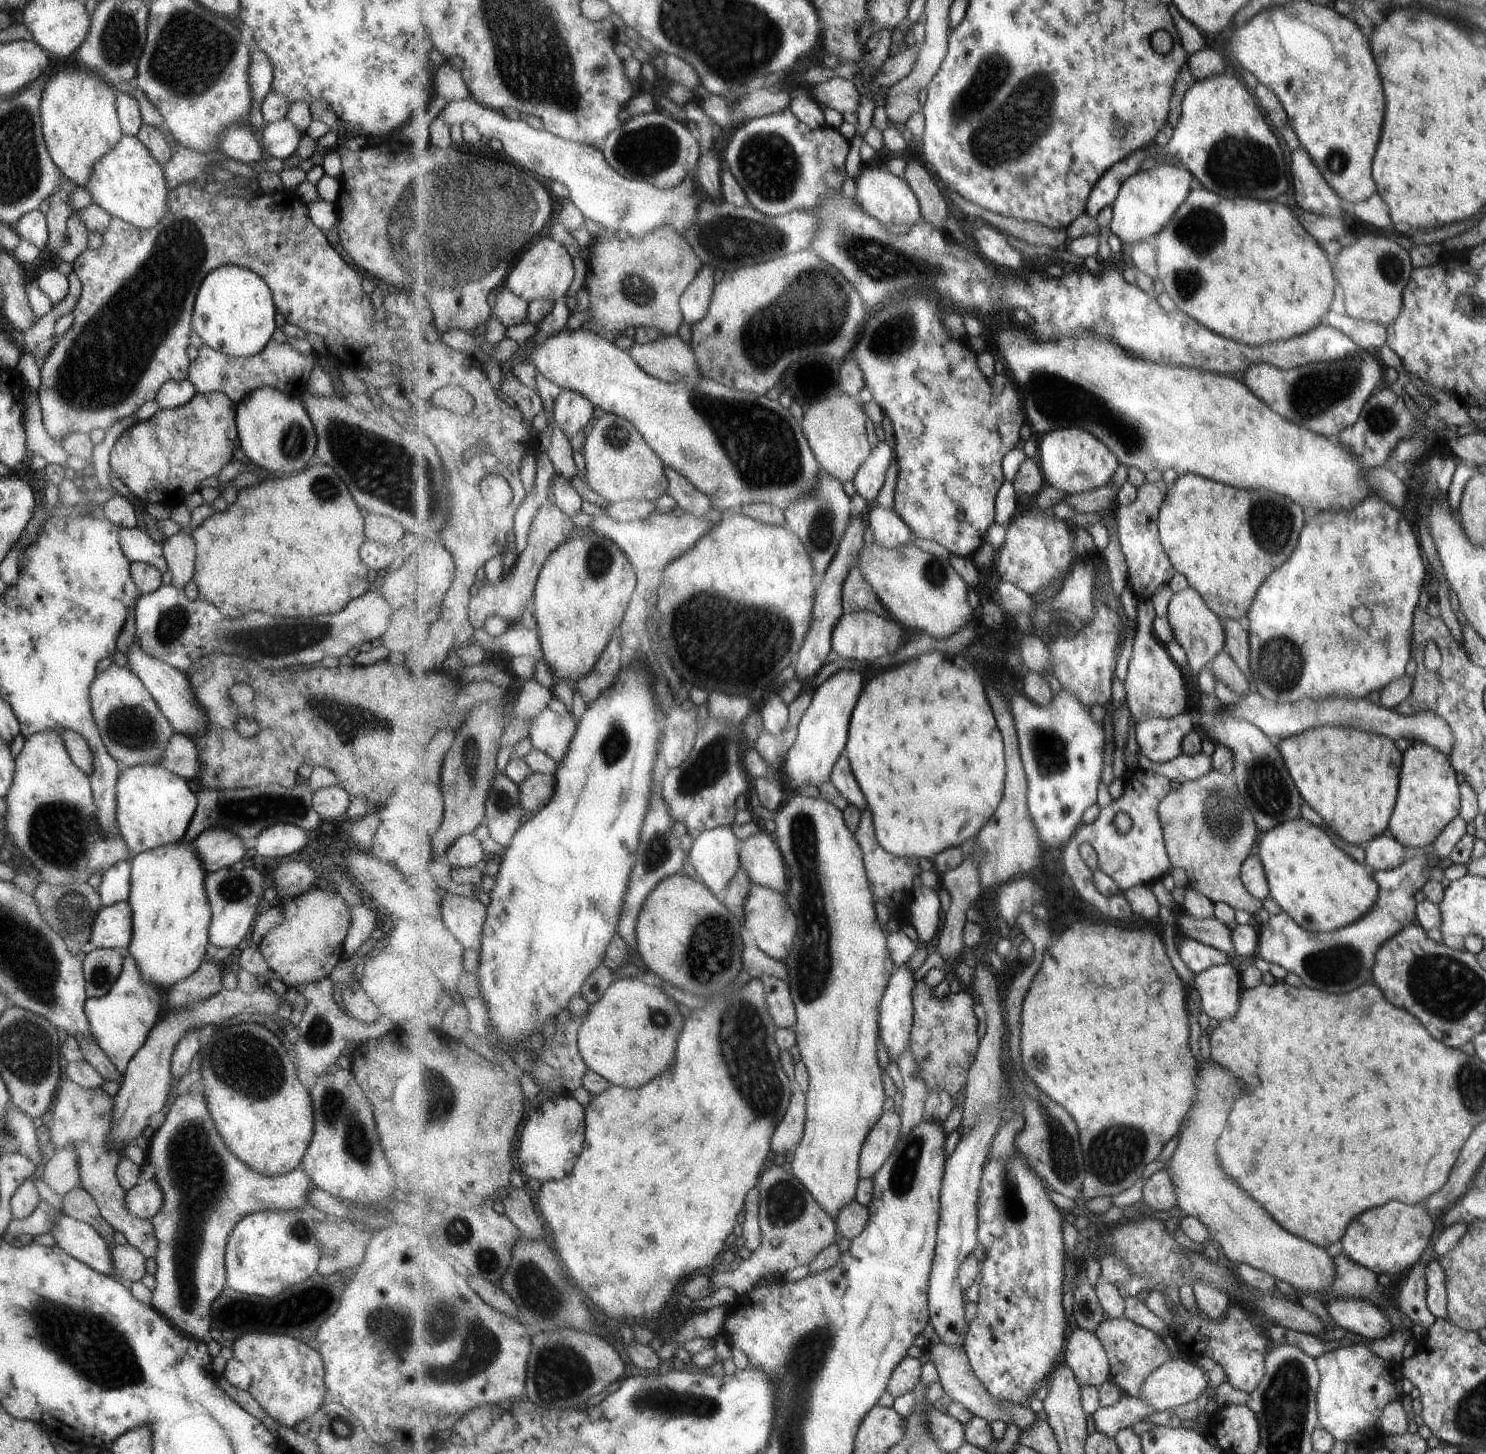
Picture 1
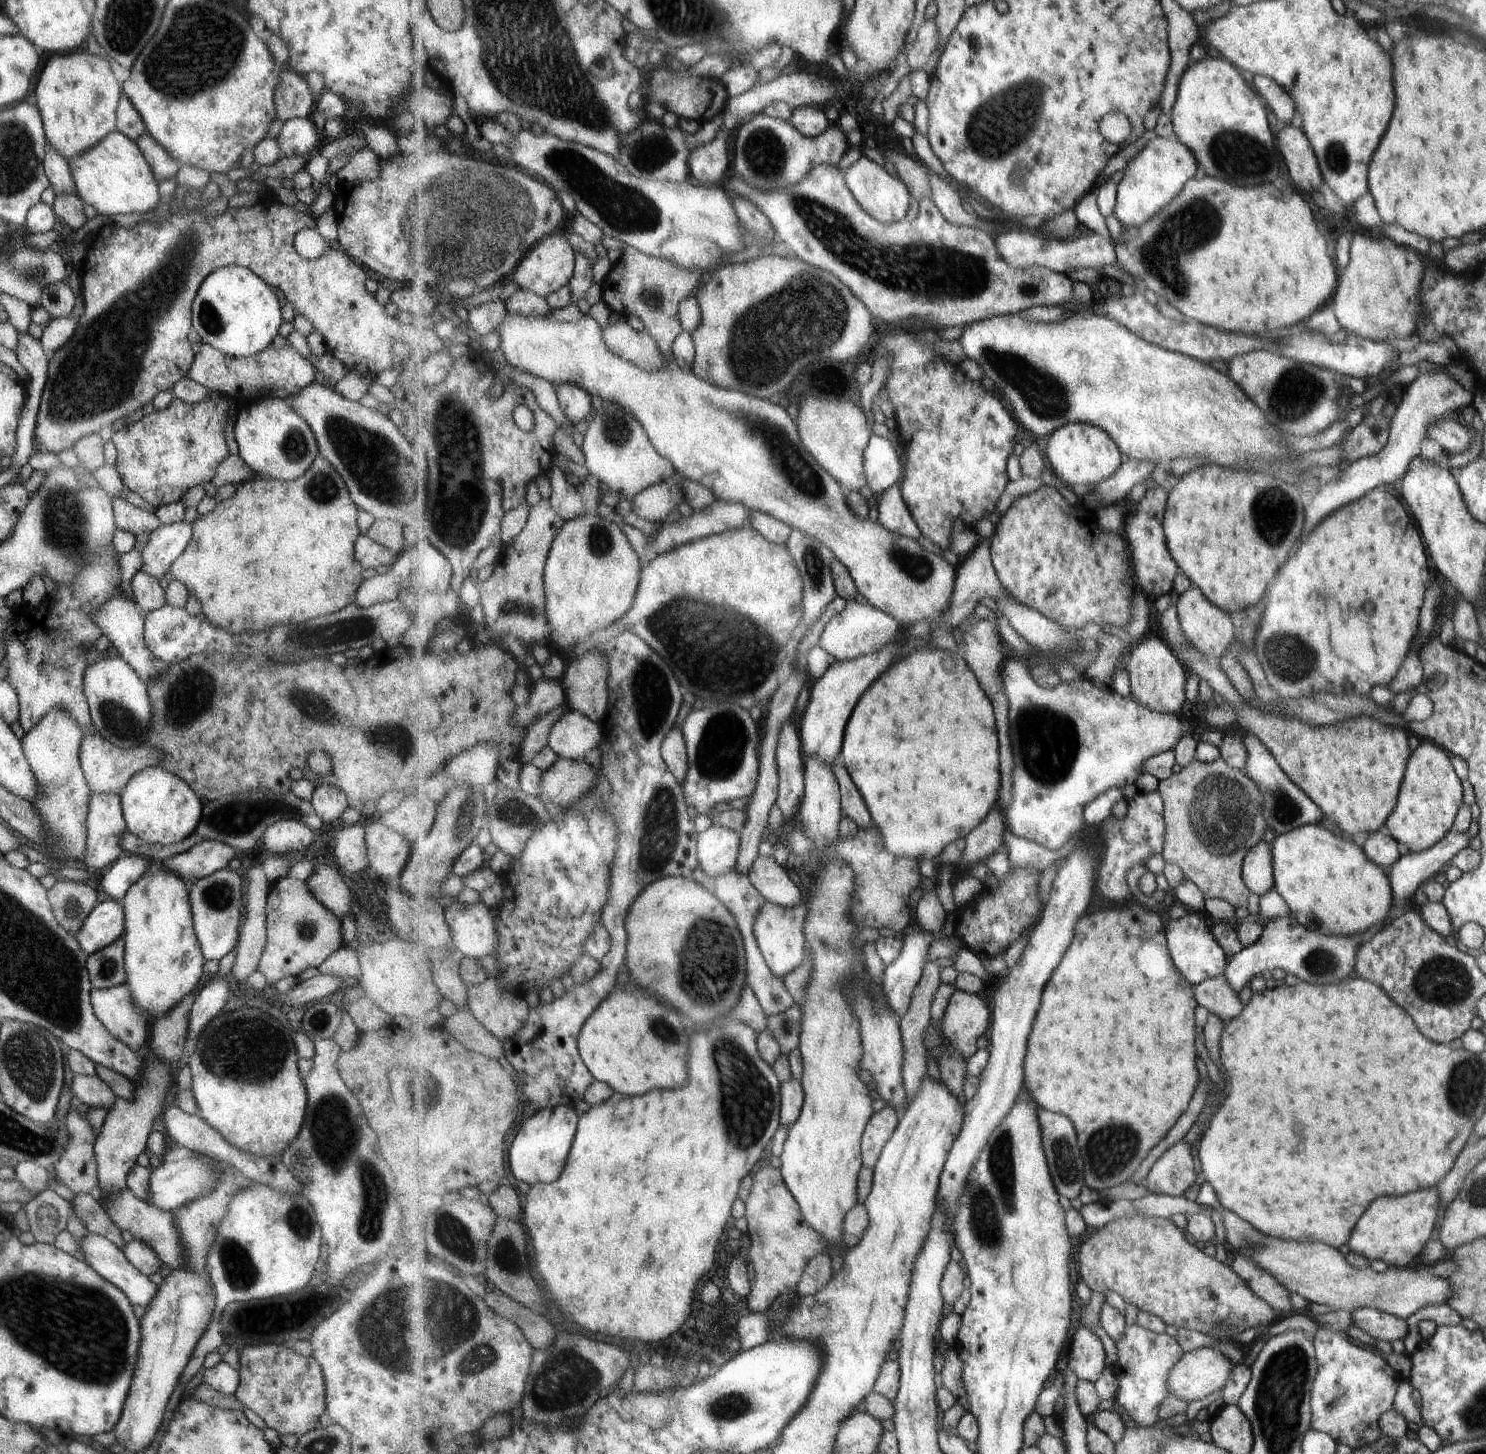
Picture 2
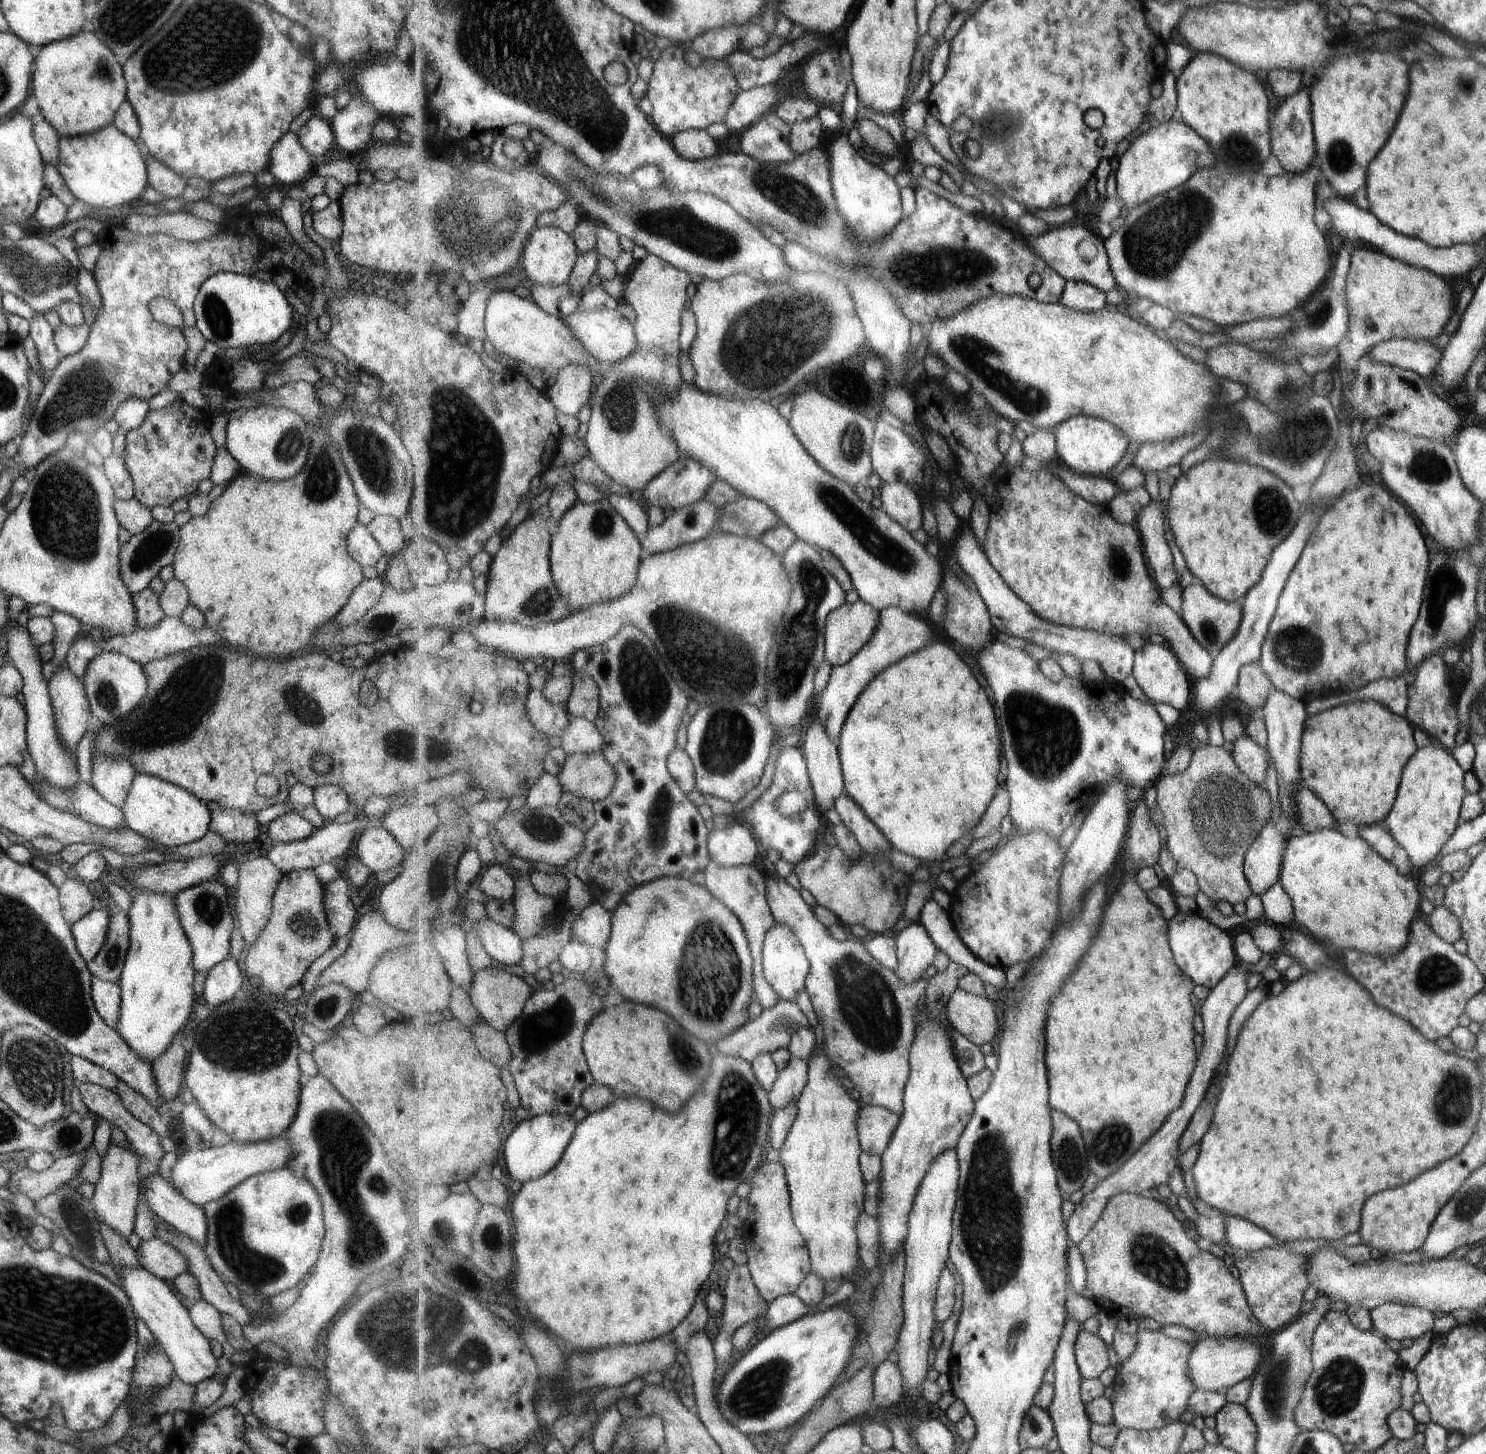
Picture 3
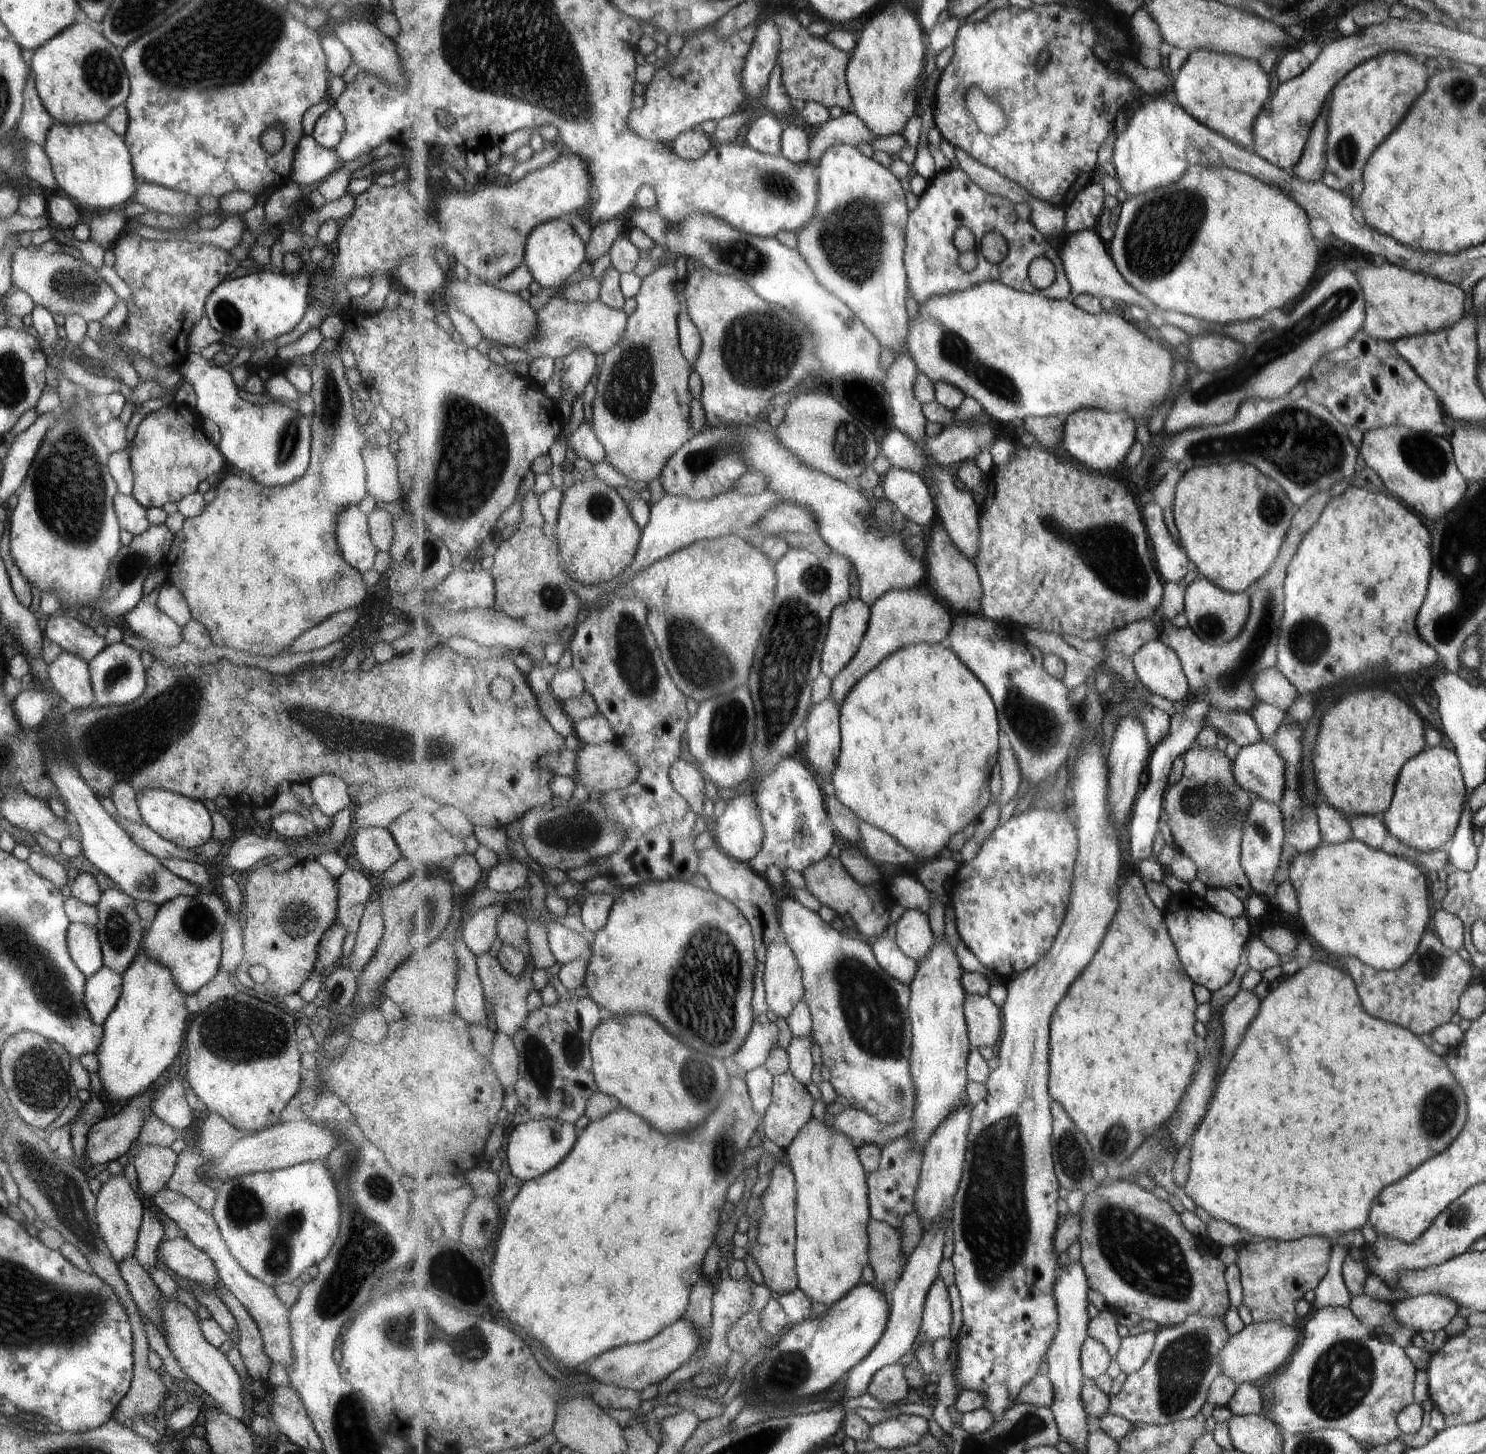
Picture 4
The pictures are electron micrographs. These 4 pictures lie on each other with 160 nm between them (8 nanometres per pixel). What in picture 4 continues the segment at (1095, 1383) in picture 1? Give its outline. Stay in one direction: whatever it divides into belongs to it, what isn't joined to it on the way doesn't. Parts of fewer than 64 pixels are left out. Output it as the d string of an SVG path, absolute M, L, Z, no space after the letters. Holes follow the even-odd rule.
M1089 1336L1085 1339L1082 1348L1082 1369L1087 1381L1107 1374L1114 1360L1105 1343Z

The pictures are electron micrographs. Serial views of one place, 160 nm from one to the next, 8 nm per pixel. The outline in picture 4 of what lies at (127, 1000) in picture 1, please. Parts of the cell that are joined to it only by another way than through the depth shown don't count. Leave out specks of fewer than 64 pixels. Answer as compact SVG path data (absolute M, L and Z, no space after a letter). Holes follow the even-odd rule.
M102 966L86 978L83 1000L89 1018L98 1025L113 1010L121 990L122 976L116 975L110 968Z

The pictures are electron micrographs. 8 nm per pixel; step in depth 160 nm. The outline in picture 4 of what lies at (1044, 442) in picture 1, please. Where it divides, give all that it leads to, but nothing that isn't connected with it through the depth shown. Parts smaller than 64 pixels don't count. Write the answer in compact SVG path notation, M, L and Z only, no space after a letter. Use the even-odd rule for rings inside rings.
M1081 409L1071 413L1064 426L1064 448L1080 466L1099 473L1115 470L1131 452L1137 436L1135 419L1127 413L1109 413L1097 409Z

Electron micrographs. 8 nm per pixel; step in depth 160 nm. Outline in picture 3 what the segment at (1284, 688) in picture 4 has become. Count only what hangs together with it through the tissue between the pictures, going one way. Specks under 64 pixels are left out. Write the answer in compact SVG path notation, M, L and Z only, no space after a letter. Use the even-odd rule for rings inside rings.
M1258 662L1249 663L1239 668L1235 681L1235 692L1239 701L1244 702L1253 710L1261 710L1266 694L1275 689L1271 681L1265 676Z

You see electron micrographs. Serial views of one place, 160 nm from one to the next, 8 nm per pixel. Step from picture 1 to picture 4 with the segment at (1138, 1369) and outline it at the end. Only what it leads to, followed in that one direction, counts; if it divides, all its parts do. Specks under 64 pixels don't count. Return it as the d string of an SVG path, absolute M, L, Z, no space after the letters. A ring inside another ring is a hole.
M1199 1315L1189 1317L1183 1324L1163 1328L1156 1335L1156 1343L1148 1361L1141 1370L1127 1375L1122 1390L1110 1399L1110 1412L1130 1420L1132 1424L1166 1425L1196 1417L1201 1412L1203 1404L1207 1404L1209 1385L1220 1372L1215 1353L1222 1349L1230 1337L1225 1331L1223 1320L1206 1319Z

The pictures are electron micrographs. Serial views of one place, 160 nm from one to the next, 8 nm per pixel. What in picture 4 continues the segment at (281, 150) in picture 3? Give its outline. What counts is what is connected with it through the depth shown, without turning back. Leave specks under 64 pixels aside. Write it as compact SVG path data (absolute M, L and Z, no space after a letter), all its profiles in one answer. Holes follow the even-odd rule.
M303 134L294 148L289 180L292 180L301 186L307 186L307 184L319 182L331 171L336 171L335 166L337 159L338 157L336 156L336 153L331 152L331 149L319 146L309 135Z

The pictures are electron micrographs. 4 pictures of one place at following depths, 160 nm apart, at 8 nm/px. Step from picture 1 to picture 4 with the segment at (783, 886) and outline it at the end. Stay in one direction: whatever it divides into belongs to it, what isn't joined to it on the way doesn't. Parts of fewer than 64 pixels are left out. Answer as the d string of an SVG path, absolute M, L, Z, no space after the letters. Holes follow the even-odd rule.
M785 897L778 903L780 923L782 928L783 939L796 952L796 957L800 960L800 965L804 968L804 985L805 994L804 1001L809 1005L813 1019L813 1036L817 1040L821 1048L821 1058L825 1066L831 1072L831 1084L837 1094L846 1098L849 1104L856 1109L869 1111L880 1123L896 1123L901 1120L913 1120L914 1106L916 1103L916 1088L912 1079L912 1071L910 1070L910 1058L912 1056L912 1018L910 1017L910 1002L912 1000L912 988L910 985L899 982L889 974L884 966L877 960L876 954L873 952L871 941L859 940L852 938L841 931L835 930L831 923L821 920L821 916L817 911L809 910L807 906L803 906L799 900L794 897Z

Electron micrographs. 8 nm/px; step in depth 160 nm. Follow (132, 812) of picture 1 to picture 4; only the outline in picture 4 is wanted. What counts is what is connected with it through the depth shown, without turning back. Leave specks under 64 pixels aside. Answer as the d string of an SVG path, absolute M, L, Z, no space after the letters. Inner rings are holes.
M145 789L135 795L142 822L161 838L184 849L194 849L211 836L210 814L200 800L161 789Z

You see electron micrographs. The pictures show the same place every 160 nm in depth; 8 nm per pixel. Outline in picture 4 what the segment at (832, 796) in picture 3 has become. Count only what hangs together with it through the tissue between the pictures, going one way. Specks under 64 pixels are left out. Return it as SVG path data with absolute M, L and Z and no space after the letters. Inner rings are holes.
M827 696L825 702L812 705L805 724L807 740L805 760L818 778L833 778L838 768L842 736L840 729L840 706Z

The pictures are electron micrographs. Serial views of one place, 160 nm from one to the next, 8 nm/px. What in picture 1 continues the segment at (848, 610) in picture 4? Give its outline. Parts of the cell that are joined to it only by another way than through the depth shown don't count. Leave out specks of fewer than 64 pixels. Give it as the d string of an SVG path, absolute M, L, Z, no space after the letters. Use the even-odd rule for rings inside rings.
M873 611L847 613L839 619L832 636L833 650L847 660L871 663L881 656L893 655L903 644L904 626L891 616L877 614Z

